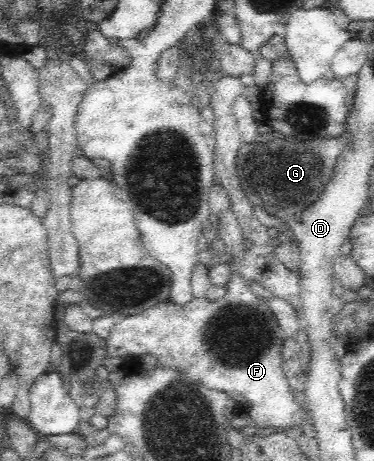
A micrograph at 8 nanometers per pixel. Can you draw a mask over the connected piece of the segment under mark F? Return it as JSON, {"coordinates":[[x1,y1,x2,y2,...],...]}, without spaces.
{"coordinates":[[215,184,210,190,208,201,211,216,218,220,217,238,224,243,224,252,230,254,231,262,234,262,230,263,234,267,234,272,230,274,230,280,225,286,225,296,217,301,190,300,188,304,182,304,182,306,175,304,172,300,163,301,153,308,148,308,142,314,119,318,105,338,107,355,130,358,140,358,143,354,156,356,158,365,182,371,186,379,202,383,210,390,226,392,237,403,244,404,251,424,265,432,283,430,286,426,300,427,302,422,309,418,309,413,305,405,298,402,288,385,288,379,284,376,282,364,285,360,282,356,282,340,285,340,285,337,282,336,282,331,270,308,265,305,264,298,255,296,250,288,250,282,244,280,239,274,240,262,246,250,244,247,246,240,234,215,228,192,222,186]]}

